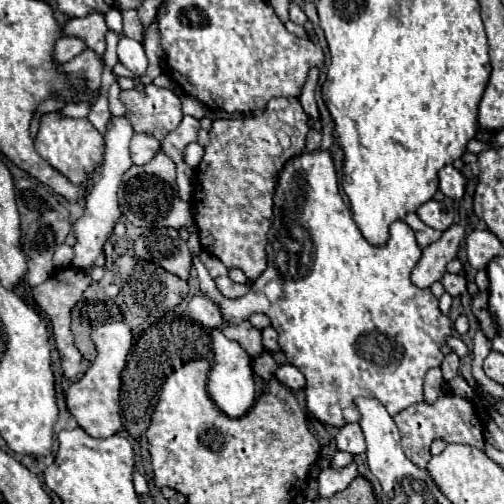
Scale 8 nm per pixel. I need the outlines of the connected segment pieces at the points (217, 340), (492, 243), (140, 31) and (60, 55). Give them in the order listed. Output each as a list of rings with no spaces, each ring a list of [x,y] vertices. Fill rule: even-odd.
[[[212,332],[212,350],[214,350],[214,360],[208,376],[208,394],[214,400],[214,404],[230,418],[240,418],[244,416],[250,406],[254,404],[256,398],[256,380],[252,372],[252,362],[246,350],[236,342],[228,340],[222,332]]]
[[[472,230],[466,236],[466,256],[472,268],[484,270],[494,256],[502,256],[502,242],[488,230]]]
[[[126,10],[126,12],[122,12],[122,16],[124,16],[124,34],[128,38],[134,38],[134,40],[142,42],[144,40],[144,28],[142,28],[142,22],[138,18],[138,12],[136,10]]]
[[[58,38],[56,46],[52,50],[52,58],[58,64],[70,62],[74,56],[78,56],[84,50],[84,40],[80,38]]]

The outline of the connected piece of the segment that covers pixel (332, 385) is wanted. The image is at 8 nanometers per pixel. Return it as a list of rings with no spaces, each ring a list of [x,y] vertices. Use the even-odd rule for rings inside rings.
[[[302,150],[278,172],[278,184],[274,192],[274,222],[268,240],[268,268],[256,282],[252,282],[248,294],[232,300],[216,288],[214,278],[196,256],[200,252],[200,240],[196,232],[190,234],[188,248],[192,250],[200,289],[218,306],[222,320],[234,326],[248,320],[248,316],[254,312],[266,314],[280,334],[280,348],[288,362],[306,376],[304,392],[308,410],[330,426],[340,428],[348,422],[358,422],[354,396],[378,398],[392,416],[406,410],[410,404],[422,402],[424,376],[430,368],[442,364],[444,354],[440,352],[440,346],[444,344],[446,336],[452,334],[452,324],[448,316],[440,312],[438,298],[430,290],[416,288],[410,282],[410,272],[422,254],[418,242],[414,240],[414,232],[410,232],[410,226],[402,220],[396,220],[390,224],[390,238],[384,246],[370,244],[354,224],[350,208],[342,202],[332,152]],[[304,210],[308,212],[306,224],[302,224]],[[272,278],[278,278],[284,284],[286,296],[278,302],[270,302],[264,294],[264,286]]]

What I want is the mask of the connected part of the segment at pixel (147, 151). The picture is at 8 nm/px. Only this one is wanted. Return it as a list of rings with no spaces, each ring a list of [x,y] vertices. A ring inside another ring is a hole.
[[[136,134],[134,140],[130,142],[130,154],[132,154],[132,162],[142,166],[146,162],[150,162],[156,152],[160,150],[160,140],[156,140],[150,134]]]

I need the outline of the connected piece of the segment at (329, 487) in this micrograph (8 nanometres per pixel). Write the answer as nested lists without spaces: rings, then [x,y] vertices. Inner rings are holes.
[[[350,462],[348,466],[336,470],[336,468],[326,468],[318,476],[318,492],[320,496],[334,496],[348,488],[348,484],[358,476],[356,464]]]

